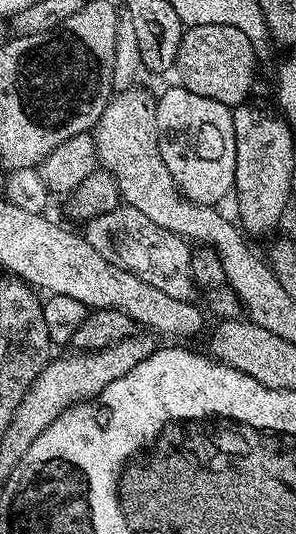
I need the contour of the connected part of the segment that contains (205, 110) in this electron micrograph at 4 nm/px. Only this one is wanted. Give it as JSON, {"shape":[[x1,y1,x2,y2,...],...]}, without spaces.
{"shape":[[174,86,157,96,159,146,171,178,175,178,181,195,197,204,220,205,225,195,234,191,236,170,235,128,230,105,191,94,191,90]]}

